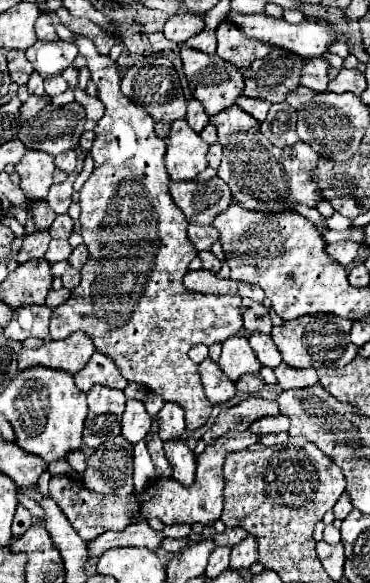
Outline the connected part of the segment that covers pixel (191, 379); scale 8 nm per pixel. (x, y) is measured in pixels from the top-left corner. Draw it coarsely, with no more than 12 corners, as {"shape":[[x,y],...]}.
{"shape":[[85,36],[105,114],[79,190],[89,260],[53,308],[129,382],[209,420],[199,342],[241,298],[185,288],[197,256],[165,140]]}

